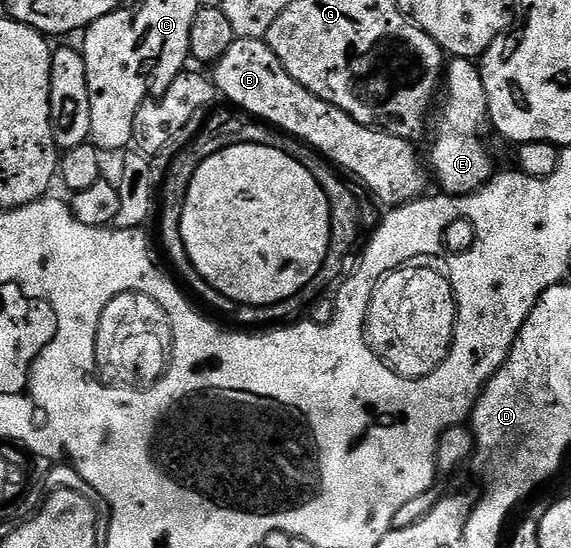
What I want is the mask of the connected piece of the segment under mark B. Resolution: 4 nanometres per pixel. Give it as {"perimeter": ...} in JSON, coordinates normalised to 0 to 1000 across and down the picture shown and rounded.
{"perimeter":[[[426,68],[408,75],[405,86],[398,86],[398,100],[391,100],[371,120],[370,146],[380,157],[382,172],[389,179],[396,177],[405,190],[417,192],[429,204],[424,208],[494,243],[504,243],[522,257],[534,259],[536,265],[555,274],[571,294],[588,303],[592,310],[602,312],[606,318],[620,316],[674,372],[674,378],[694,378],[709,374],[715,367],[729,367],[746,350],[748,301],[739,281],[737,286],[730,281],[730,272],[723,266],[729,263],[722,255],[694,250],[676,243],[671,235],[653,235],[648,228],[632,228],[620,214],[609,214],[592,192],[573,188],[545,166],[538,166],[538,159],[522,151],[501,130],[496,115],[489,115],[489,108],[462,73],[448,68]]]}

